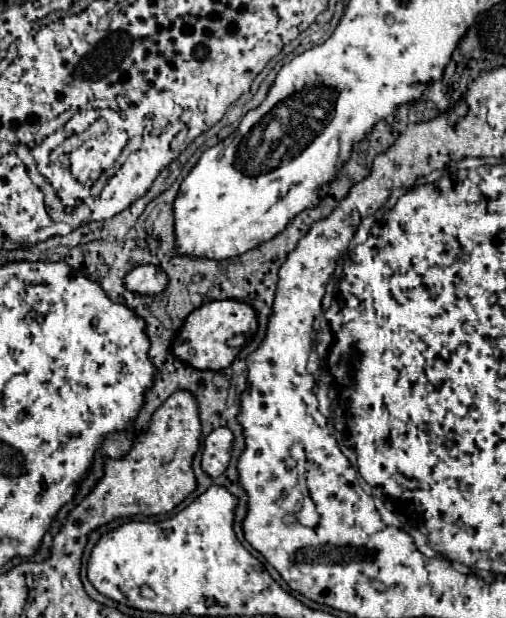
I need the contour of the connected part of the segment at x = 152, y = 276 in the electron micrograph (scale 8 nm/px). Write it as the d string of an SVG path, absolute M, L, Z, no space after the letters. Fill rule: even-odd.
M137 265L129 275L127 275L127 289L135 293L145 293L145 295L155 295L161 293L167 287L169 279L165 271L157 265Z

